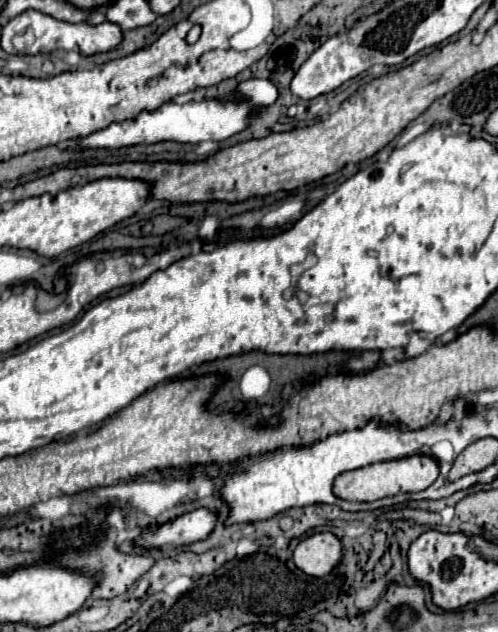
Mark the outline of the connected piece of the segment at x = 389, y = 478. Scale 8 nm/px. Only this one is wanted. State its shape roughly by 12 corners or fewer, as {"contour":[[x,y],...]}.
{"contour":[[425,455],[343,473],[333,493],[375,501],[423,491],[439,467]]}

